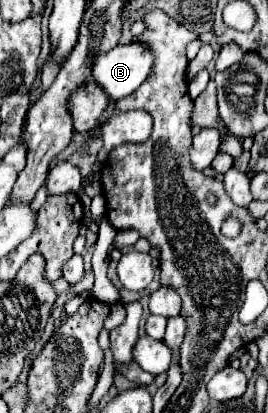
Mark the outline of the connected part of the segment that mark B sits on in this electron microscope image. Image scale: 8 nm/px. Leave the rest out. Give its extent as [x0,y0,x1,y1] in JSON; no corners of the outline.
[92,44,152,100]

